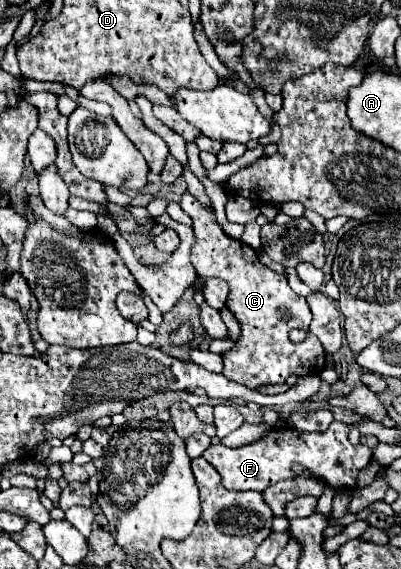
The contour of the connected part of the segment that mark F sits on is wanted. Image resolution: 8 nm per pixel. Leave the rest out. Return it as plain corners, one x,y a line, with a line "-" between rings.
335,420
329,424
323,432
303,432
297,428
273,428
267,436
239,446
239,448
227,448
223,444
209,446
203,452
203,458
221,474
221,482
227,490
257,490
263,492
271,484
279,480
295,478
297,474
291,470
293,464
301,464
311,472
311,476
323,480
333,490
349,490
353,492
357,488
357,476
359,472
371,462
373,450
365,444
351,444
347,438
349,424

